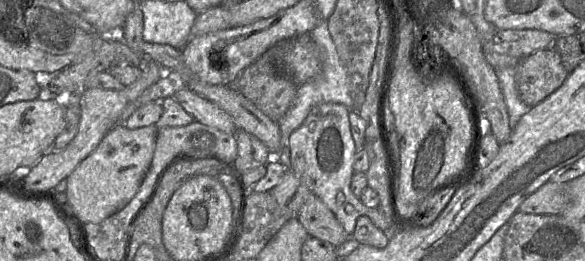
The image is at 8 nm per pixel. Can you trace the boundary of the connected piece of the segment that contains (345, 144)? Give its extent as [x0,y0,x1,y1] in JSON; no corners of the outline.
[288,103,389,235]

